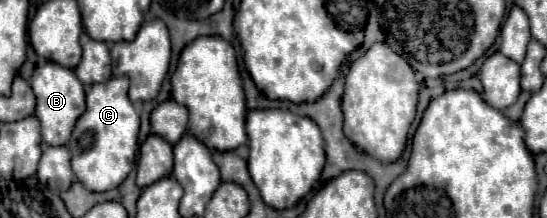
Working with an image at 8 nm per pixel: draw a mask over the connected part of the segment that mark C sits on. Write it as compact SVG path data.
M112 76L102 86L90 86L86 92L86 110L78 118L66 148L72 154L72 170L76 178L92 192L112 190L128 176L134 166L138 148L140 116L128 98L128 78Z

